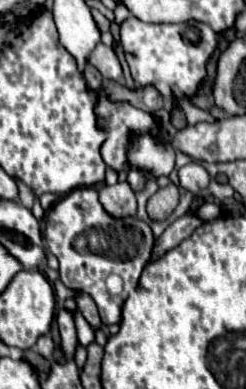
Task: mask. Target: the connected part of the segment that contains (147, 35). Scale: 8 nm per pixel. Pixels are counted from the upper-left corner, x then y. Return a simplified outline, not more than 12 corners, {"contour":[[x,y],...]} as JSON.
{"contour":[[122,23],[132,79],[190,99],[218,45],[206,23]]}

